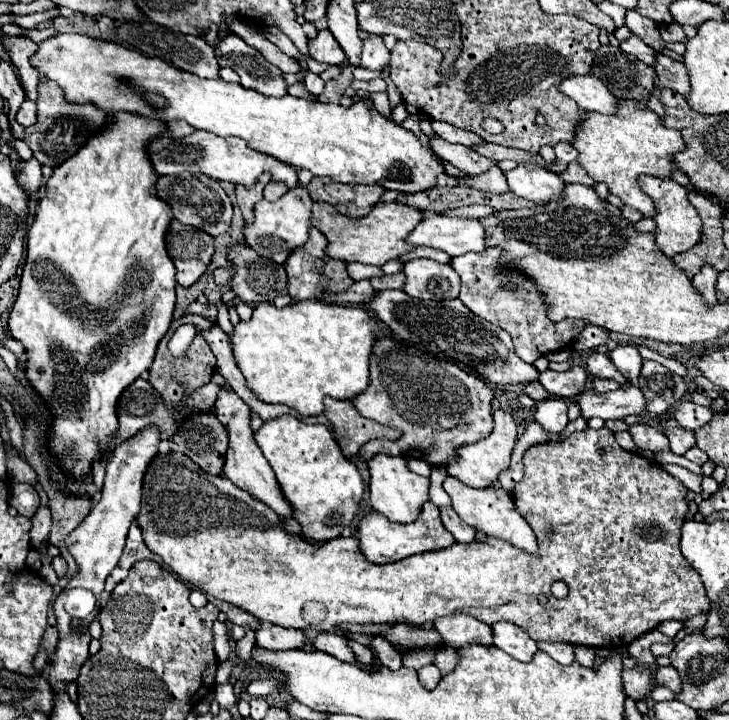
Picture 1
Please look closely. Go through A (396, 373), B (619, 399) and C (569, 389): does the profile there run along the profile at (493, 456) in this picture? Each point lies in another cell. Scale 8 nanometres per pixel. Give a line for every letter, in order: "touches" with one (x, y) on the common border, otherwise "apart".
A: touches (474, 441)
B: apart
C: apart

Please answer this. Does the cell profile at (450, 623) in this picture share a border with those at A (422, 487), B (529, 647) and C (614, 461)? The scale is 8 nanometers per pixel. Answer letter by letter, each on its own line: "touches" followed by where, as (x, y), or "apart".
A: apart
B: touches (492, 634)
C: touches (464, 612)

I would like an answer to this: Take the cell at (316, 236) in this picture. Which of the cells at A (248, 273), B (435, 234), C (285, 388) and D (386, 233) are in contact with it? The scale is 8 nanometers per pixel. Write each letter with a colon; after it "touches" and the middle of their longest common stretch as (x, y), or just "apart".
A: touches (286, 278)
B: apart
C: touches (306, 299)
D: touches (326, 245)

